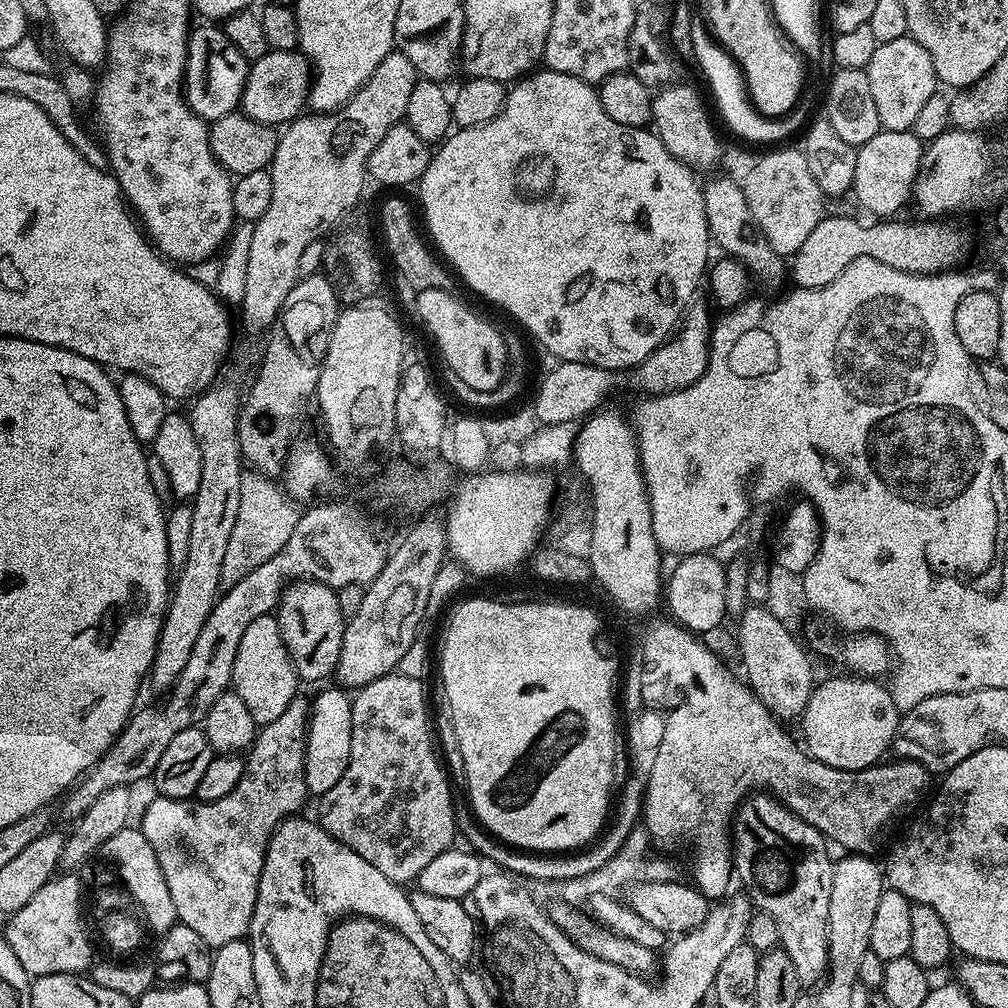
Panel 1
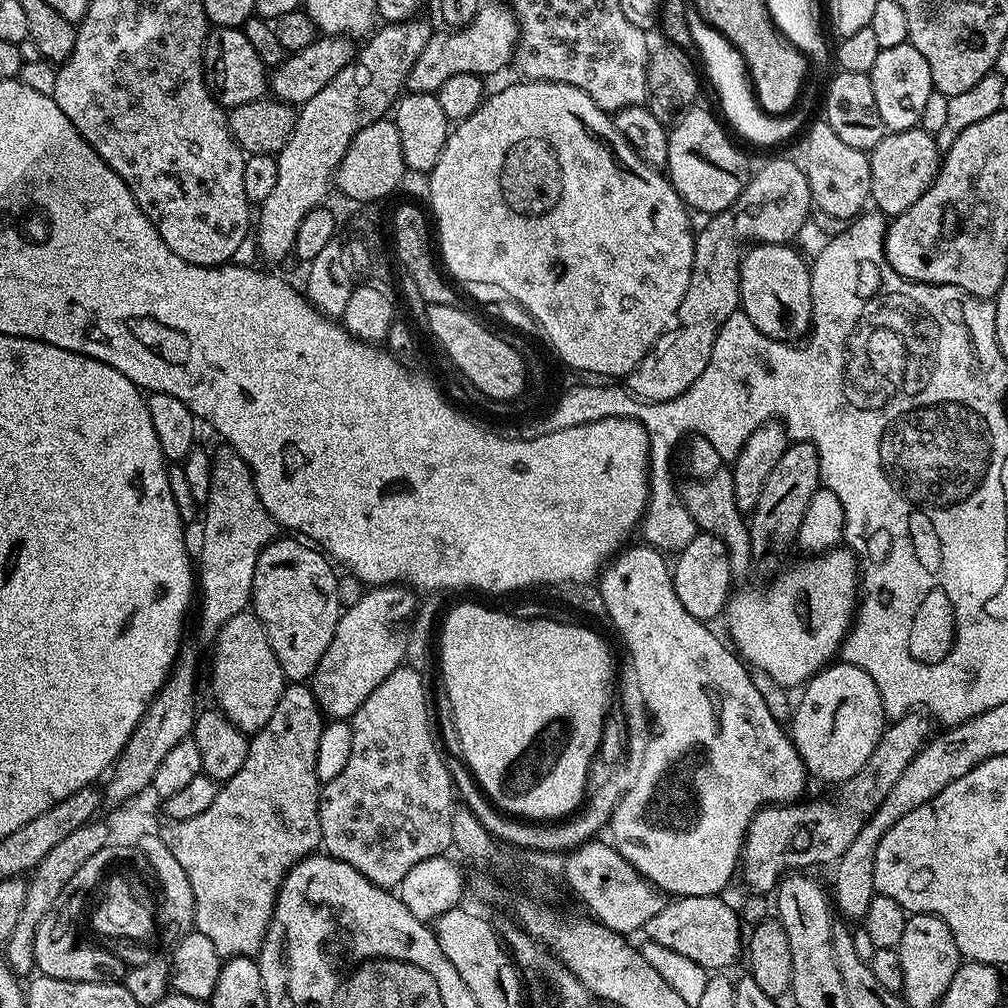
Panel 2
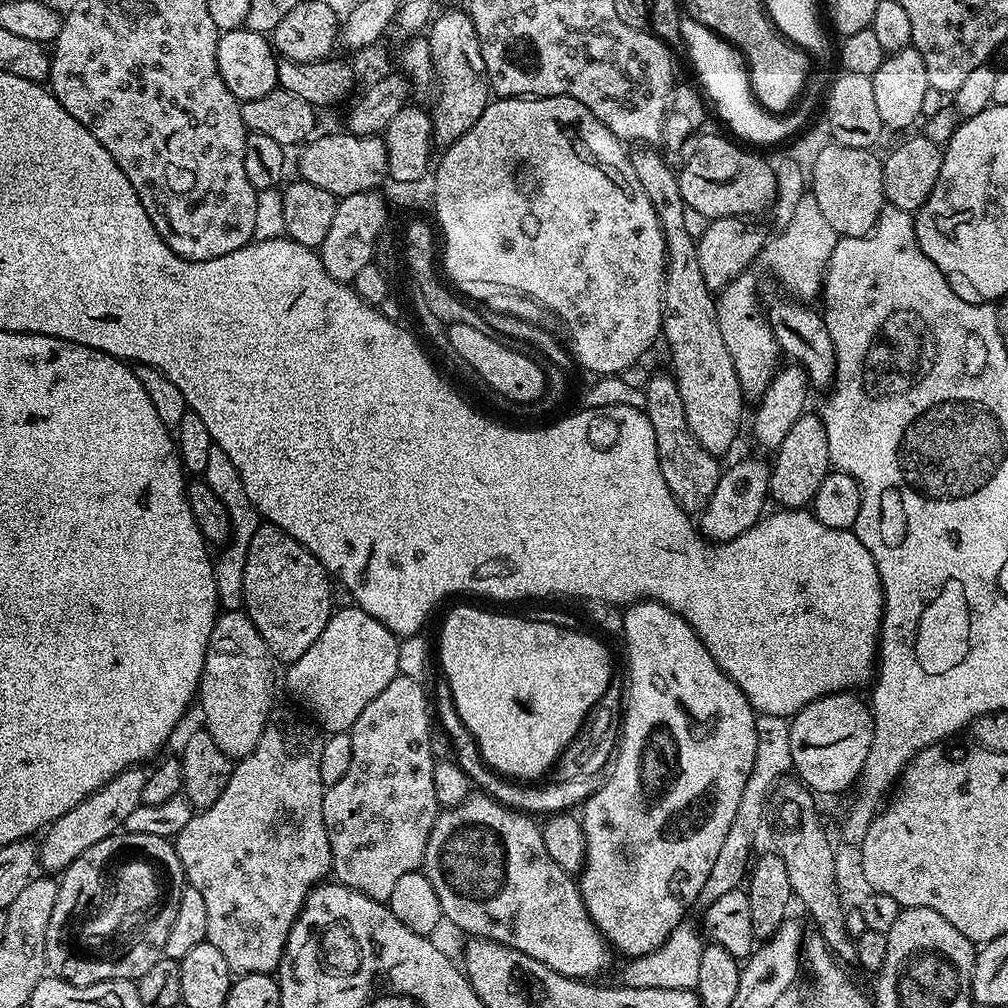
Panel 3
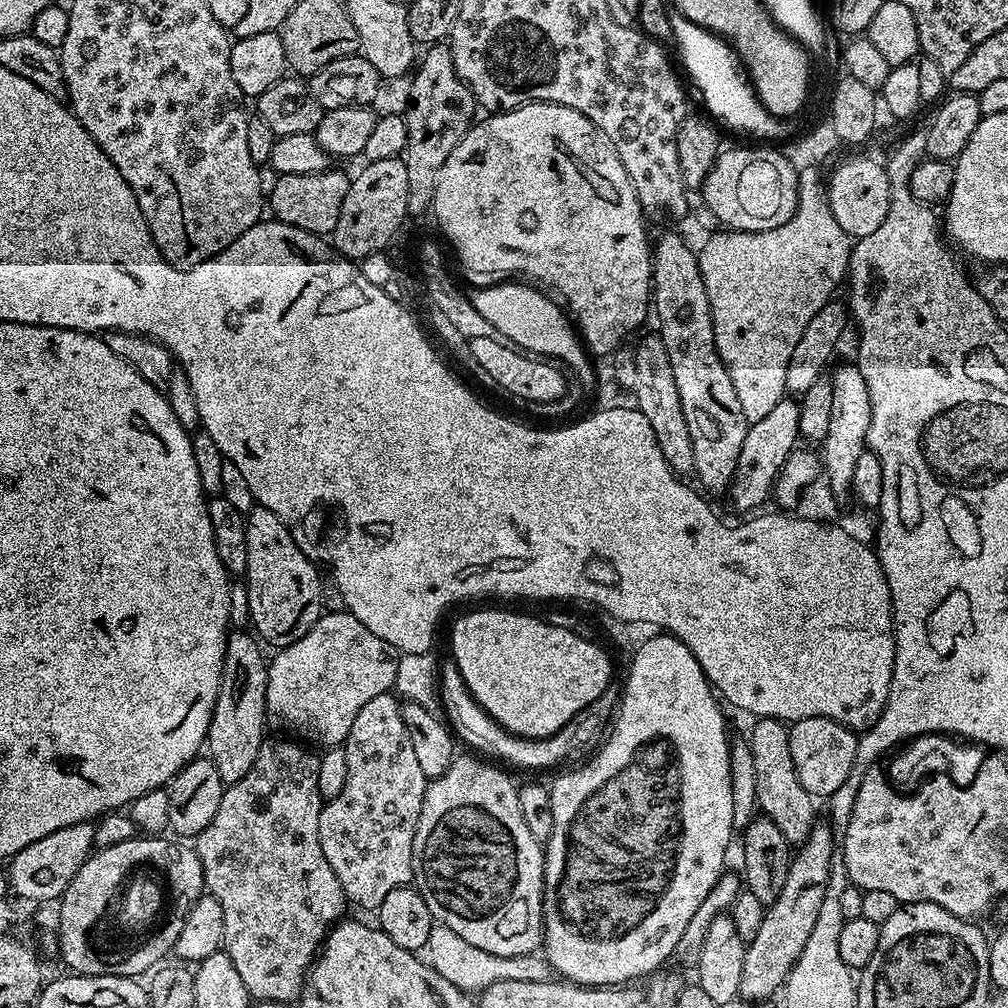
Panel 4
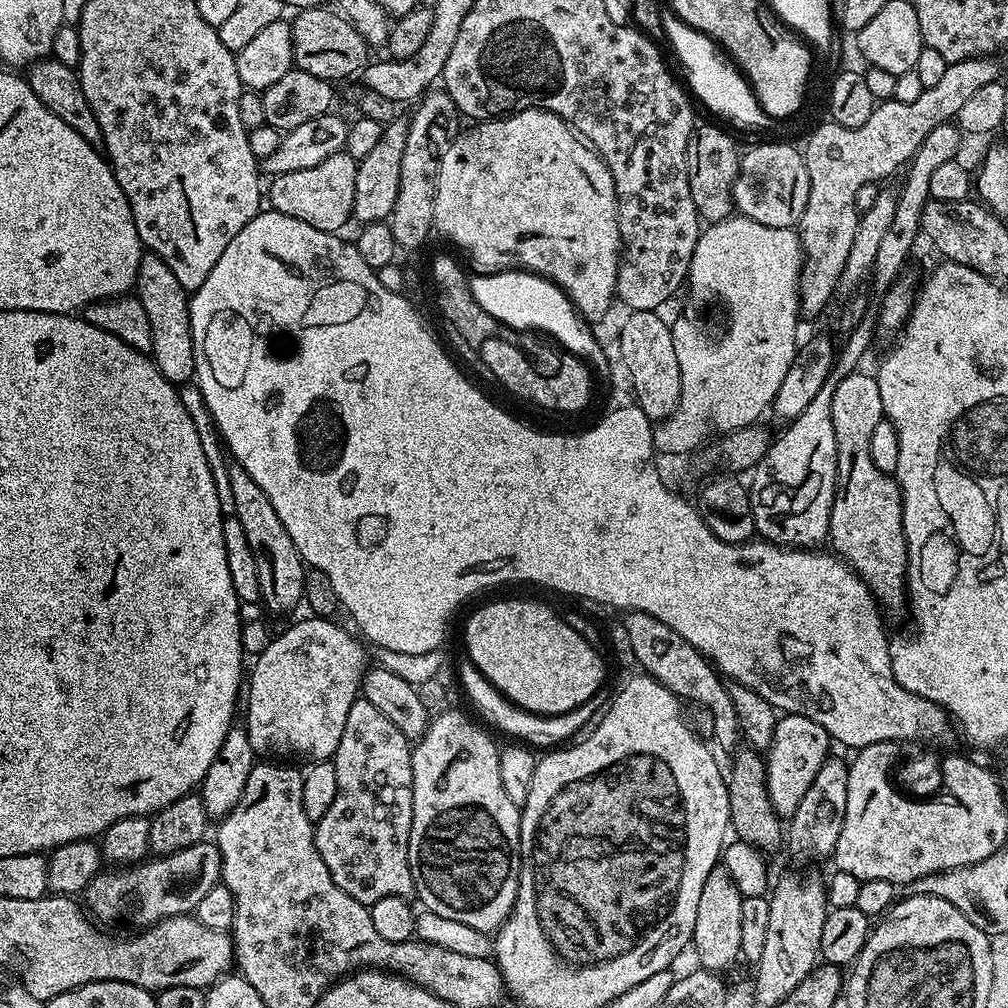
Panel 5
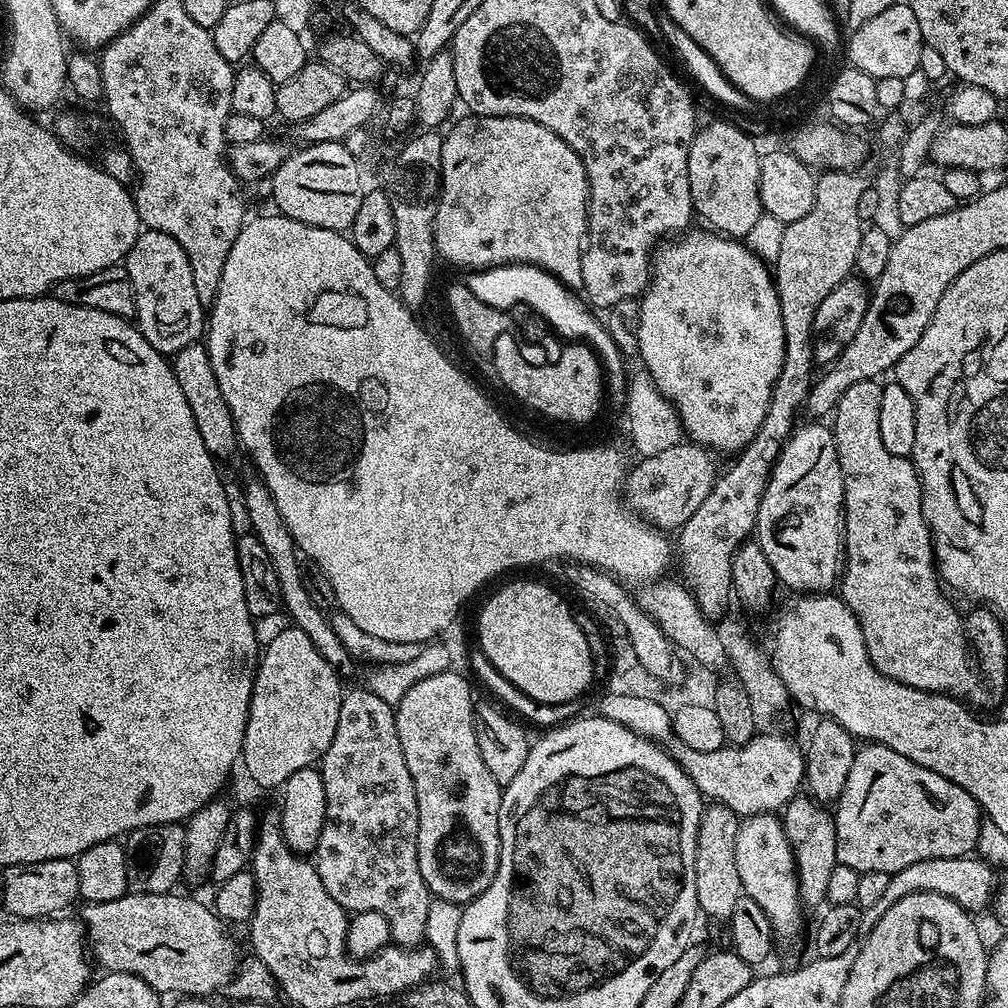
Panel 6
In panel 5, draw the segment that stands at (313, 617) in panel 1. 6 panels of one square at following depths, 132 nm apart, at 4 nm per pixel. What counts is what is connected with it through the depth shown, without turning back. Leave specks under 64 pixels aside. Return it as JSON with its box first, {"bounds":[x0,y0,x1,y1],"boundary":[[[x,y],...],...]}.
{"bounds":[228,462,306,613],"boundary":[[[235,462],[229,463],[228,492],[232,495],[234,519],[242,522],[242,531],[246,534],[246,542],[250,542],[250,550],[254,550],[254,563],[258,566],[258,586],[263,607],[270,613],[288,612],[296,603],[304,600],[304,582],[306,565],[294,546],[294,538],[286,534],[286,526],[282,526],[282,518],[274,510],[270,498],[259,488],[258,482],[242,470]]]}

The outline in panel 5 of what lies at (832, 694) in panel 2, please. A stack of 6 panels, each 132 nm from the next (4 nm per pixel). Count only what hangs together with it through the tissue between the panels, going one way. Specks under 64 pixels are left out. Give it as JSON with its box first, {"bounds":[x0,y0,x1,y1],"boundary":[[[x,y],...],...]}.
{"bounds":[766,714,830,818],"boundary":[[[784,714],[777,719],[772,745],[766,750],[766,783],[770,802],[776,813],[782,818],[790,818],[796,813],[798,802],[802,802],[806,790],[810,790],[810,782],[814,782],[814,776],[818,774],[818,770],[822,770],[824,763],[830,759],[828,744],[830,745],[828,732],[822,730],[822,726],[818,726],[818,722],[810,722],[810,718]]]}

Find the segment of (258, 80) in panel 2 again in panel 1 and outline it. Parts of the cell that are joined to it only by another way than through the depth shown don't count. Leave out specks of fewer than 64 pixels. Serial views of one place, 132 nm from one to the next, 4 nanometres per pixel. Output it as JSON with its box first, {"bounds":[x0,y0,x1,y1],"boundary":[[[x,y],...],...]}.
{"bounds":[184,22,250,122],"boundary":[[[212,22],[201,25],[201,28],[193,27],[188,33],[184,99],[194,114],[201,116],[205,122],[211,122],[240,108],[250,61],[238,50],[238,46],[234,46],[234,42],[230,42],[230,38],[226,38],[223,27]]]}

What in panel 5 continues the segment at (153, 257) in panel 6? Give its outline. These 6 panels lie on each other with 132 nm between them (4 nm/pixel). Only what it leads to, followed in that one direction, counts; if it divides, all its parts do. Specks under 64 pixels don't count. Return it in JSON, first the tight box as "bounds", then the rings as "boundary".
{"bounds":[135,254,196,386],"boundary":[[[145,254],[140,260],[140,269],[136,275],[135,295],[140,297],[142,307],[150,318],[150,330],[154,333],[154,342],[150,353],[152,360],[158,366],[162,378],[166,378],[171,384],[183,386],[196,375],[194,366],[194,342],[190,330],[190,299],[189,289],[174,278],[174,270],[166,266],[161,256]]]}

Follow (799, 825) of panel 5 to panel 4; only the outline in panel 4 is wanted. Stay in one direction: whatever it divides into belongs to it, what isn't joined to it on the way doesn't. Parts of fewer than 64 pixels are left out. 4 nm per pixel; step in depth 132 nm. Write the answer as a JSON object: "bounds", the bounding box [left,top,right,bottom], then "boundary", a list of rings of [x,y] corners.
{"bounds":[739,823,838,1000],"boundary":[[[831,823],[813,824],[810,834],[803,844],[795,849],[790,870],[786,874],[786,886],[774,903],[764,909],[762,927],[758,934],[747,941],[742,962],[742,986],[739,999],[764,1000],[781,991],[784,980],[790,974],[794,962],[806,946],[806,938],[814,931],[814,922],[818,922],[818,910],[822,907],[822,898],[826,898],[826,882],[832,873],[832,861],[838,852],[838,840],[834,837]]]}

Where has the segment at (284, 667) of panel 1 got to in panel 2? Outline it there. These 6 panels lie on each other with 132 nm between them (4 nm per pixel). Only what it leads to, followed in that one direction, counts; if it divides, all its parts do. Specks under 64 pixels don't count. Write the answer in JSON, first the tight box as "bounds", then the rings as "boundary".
{"bounds":[210,610,286,734],"boundary":[[[245,610],[230,618],[217,634],[210,655],[212,655],[212,692],[216,695],[215,707],[224,713],[226,719],[239,732],[245,734],[260,732],[262,726],[266,726],[266,722],[270,722],[270,717],[274,715],[274,706],[278,706],[278,698],[282,698],[286,681],[282,666],[268,641],[266,630],[255,612]]]}

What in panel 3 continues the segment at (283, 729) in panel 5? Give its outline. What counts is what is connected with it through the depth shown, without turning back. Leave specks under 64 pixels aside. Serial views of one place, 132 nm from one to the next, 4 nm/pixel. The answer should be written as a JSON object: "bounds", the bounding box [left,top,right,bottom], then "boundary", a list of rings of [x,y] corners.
{"bounds":[287,606,400,733],"boundary":[[[355,606],[335,610],[326,622],[326,630],[318,634],[318,642],[302,658],[287,665],[288,692],[325,733],[351,733],[358,714],[400,675],[399,649],[398,637],[366,610]]]}

